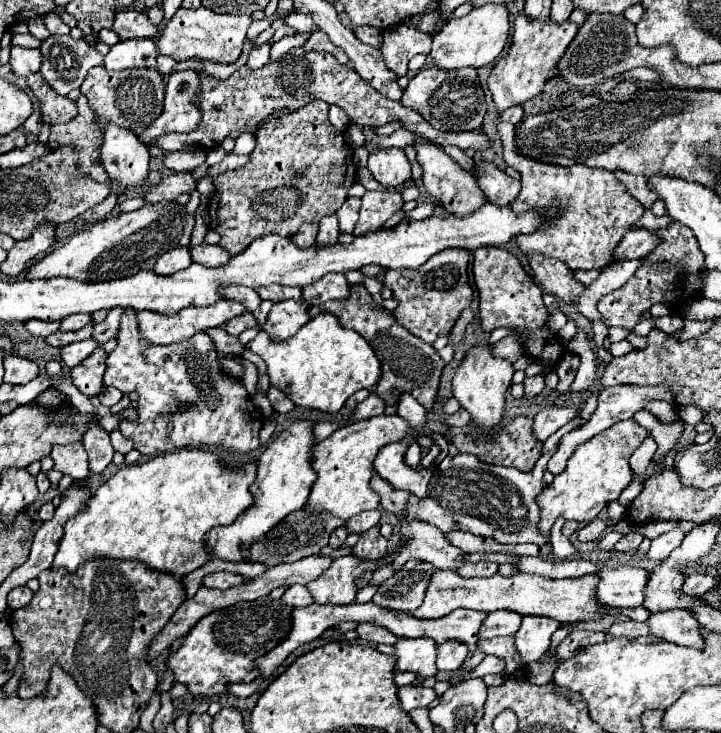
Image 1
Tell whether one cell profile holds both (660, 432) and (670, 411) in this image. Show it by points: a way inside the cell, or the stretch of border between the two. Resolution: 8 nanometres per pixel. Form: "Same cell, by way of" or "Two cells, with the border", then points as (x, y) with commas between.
Two cells, with the border (644, 409), (652, 414), (652, 416), (655, 416), (658, 422), (665, 425), (672, 425), (679, 419)

